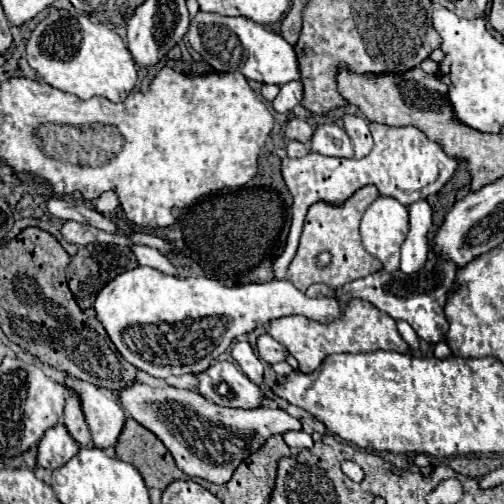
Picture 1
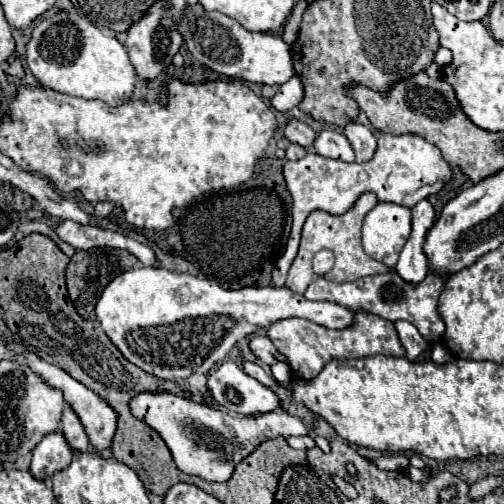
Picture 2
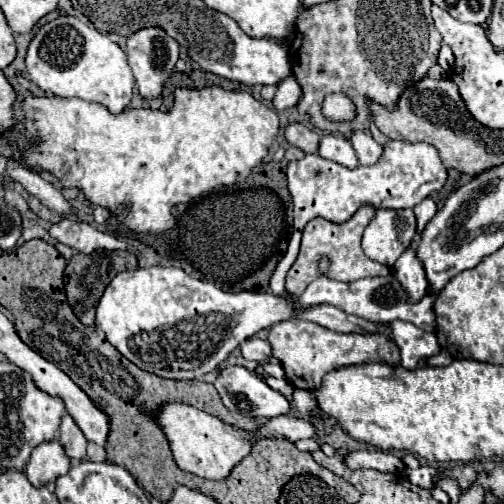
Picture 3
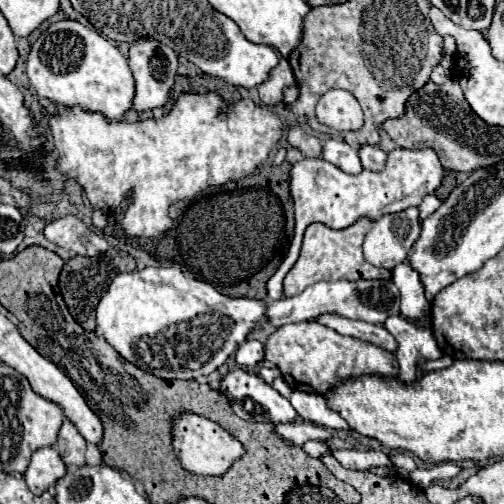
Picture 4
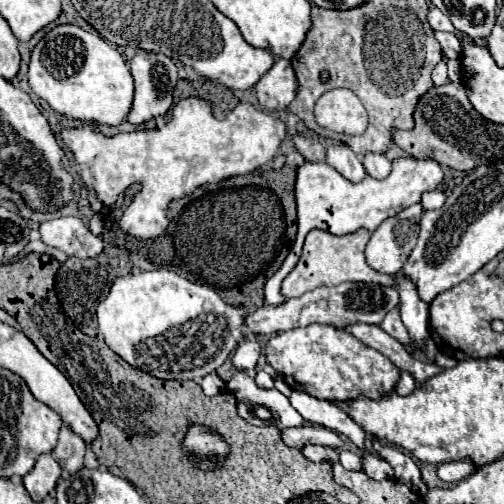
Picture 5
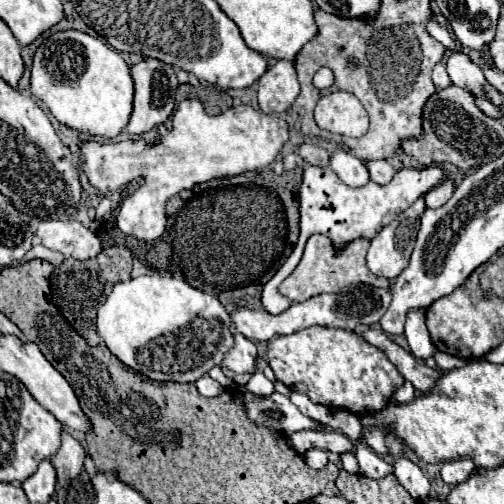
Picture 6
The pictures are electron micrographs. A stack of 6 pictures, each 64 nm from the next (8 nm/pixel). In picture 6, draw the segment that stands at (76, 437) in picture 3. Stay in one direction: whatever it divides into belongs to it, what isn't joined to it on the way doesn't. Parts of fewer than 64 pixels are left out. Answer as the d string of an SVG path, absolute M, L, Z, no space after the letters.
M62 432L62 446L60 446L58 454L50 460L56 470L60 486L64 486L66 480L74 480L80 476L84 456L86 456L86 452L84 452L82 444L76 438L72 438L68 432Z

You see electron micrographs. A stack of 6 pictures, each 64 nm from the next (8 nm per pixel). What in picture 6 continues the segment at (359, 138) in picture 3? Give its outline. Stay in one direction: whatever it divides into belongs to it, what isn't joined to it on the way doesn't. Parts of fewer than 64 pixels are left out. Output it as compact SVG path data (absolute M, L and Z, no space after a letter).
M370 160L366 166L370 170L372 182L384 186L384 184L388 184L392 180L392 166L386 160Z

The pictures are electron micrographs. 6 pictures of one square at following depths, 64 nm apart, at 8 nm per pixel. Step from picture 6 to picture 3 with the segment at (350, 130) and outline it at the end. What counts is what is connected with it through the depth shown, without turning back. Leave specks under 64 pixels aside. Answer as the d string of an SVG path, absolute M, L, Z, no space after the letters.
M342 92L328 94L321 104L321 112L326 116L326 120L338 122L338 124L350 122L350 120L356 118L354 102L346 94L342 94Z

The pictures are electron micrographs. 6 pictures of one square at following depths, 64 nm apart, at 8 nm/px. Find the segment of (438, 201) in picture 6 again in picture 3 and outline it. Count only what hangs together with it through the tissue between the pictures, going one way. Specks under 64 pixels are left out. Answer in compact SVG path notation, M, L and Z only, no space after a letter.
M424 198L414 208L414 212L416 212L416 220L418 220L418 232L422 232L426 228L426 224L428 224L428 220L436 214L436 202L432 198Z

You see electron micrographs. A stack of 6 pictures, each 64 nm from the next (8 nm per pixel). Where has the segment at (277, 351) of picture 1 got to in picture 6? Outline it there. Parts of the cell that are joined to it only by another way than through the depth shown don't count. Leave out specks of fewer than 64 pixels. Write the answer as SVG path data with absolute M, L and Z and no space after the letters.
M234 334L234 346L224 354L220 366L236 374L246 374L254 370L254 364L256 364L256 344L252 344L252 340L240 334Z

